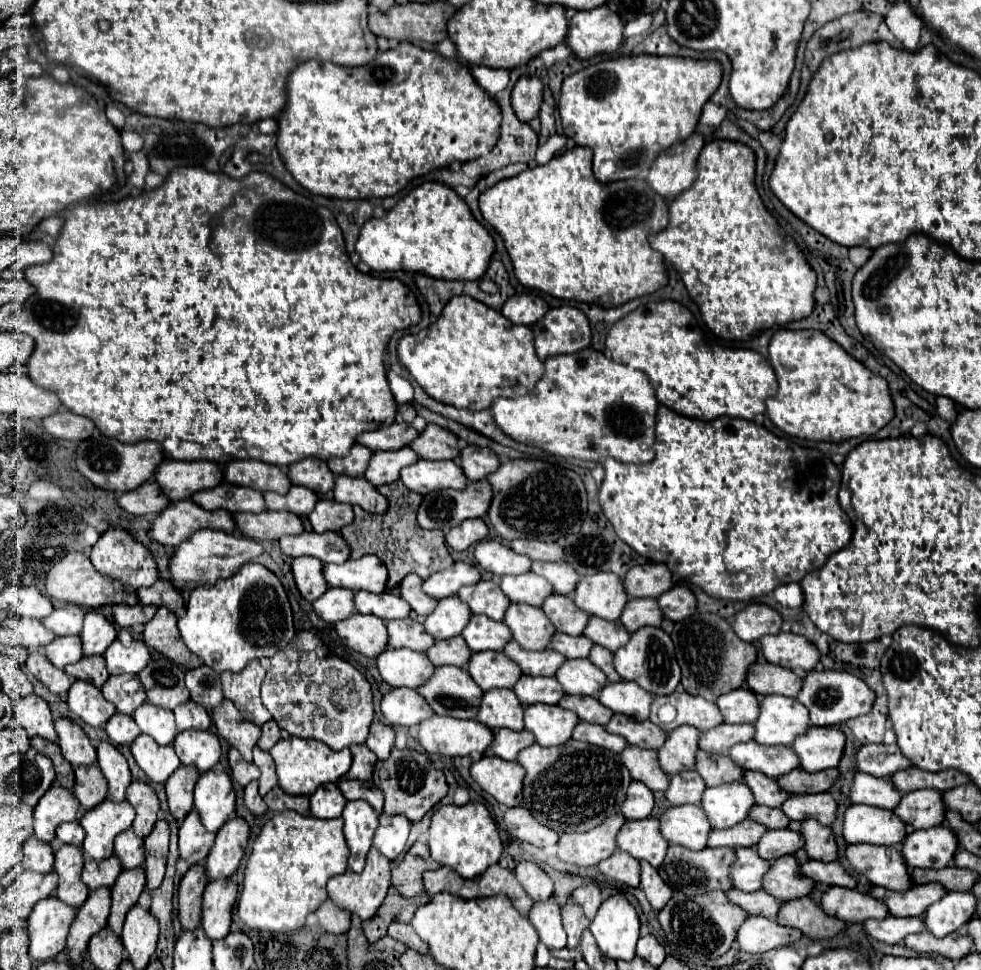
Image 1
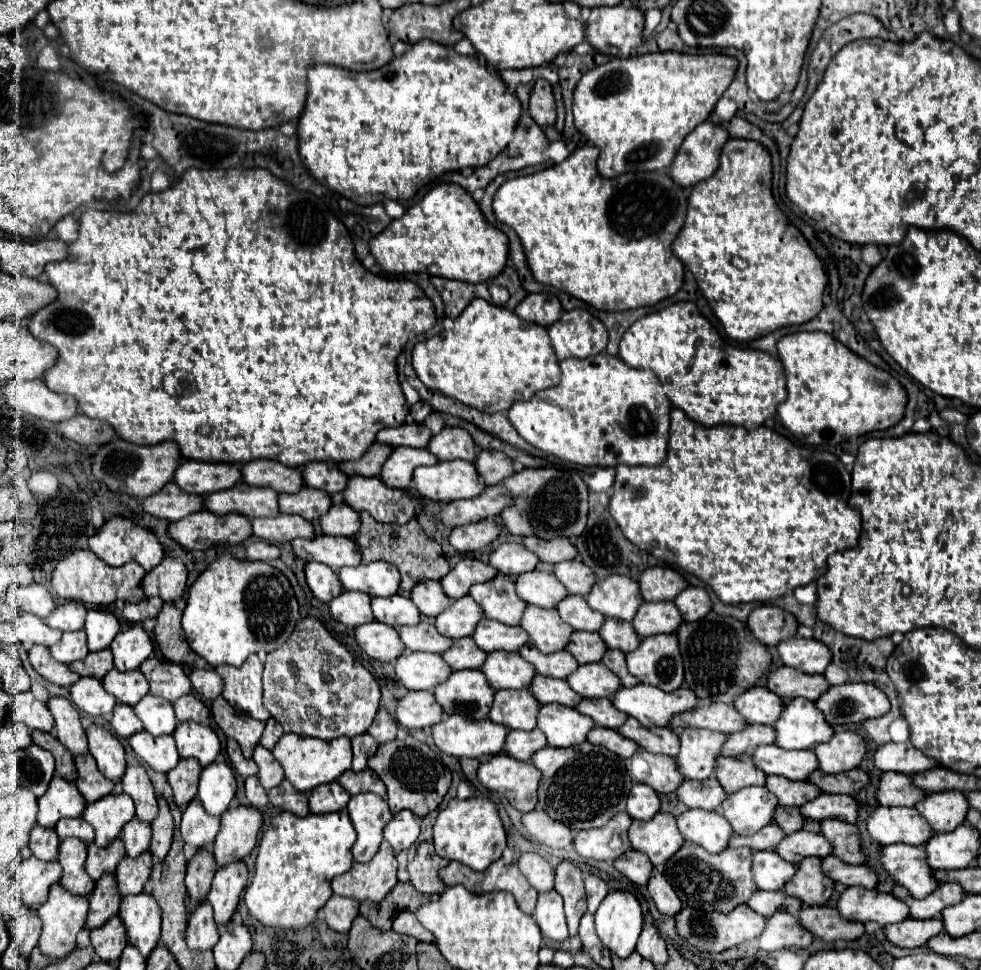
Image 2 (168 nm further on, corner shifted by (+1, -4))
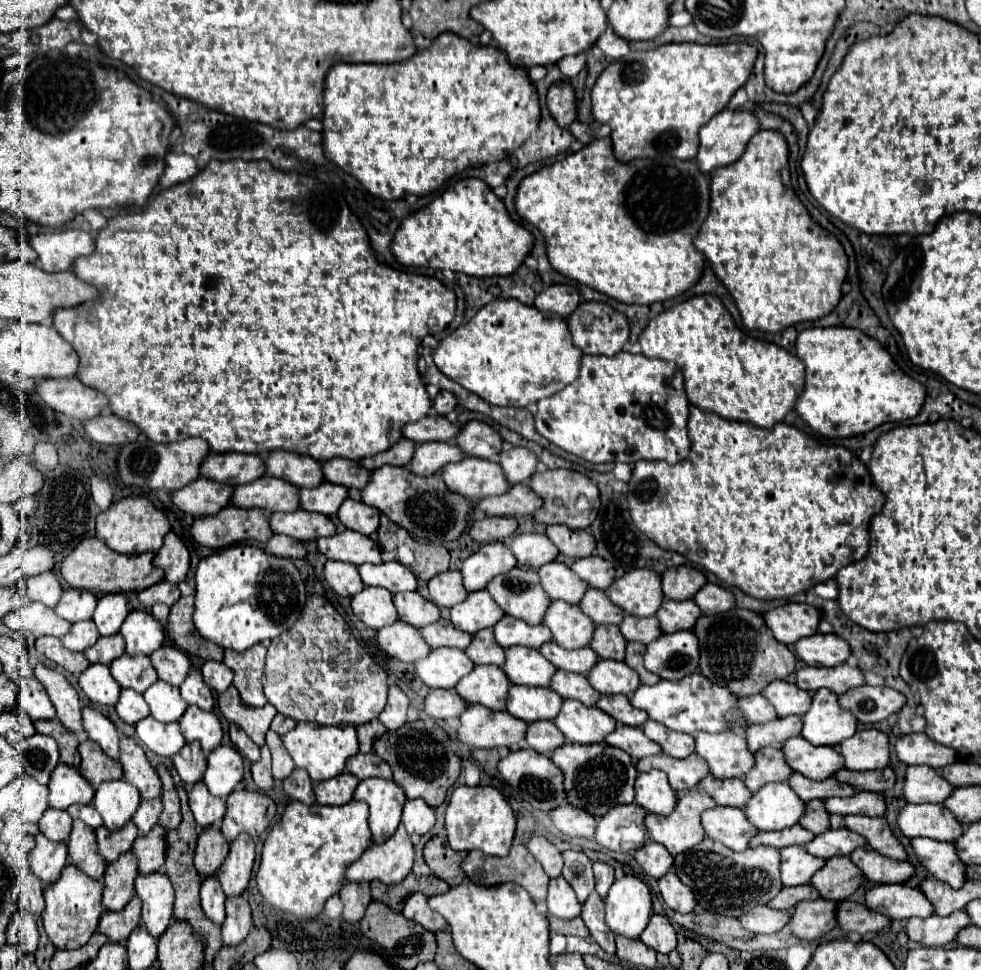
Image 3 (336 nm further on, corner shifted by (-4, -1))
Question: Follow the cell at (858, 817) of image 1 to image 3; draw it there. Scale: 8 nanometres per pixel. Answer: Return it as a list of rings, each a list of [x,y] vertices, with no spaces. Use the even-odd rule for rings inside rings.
[[[907,803],[897,815],[897,827],[909,839],[929,837],[935,841],[953,841],[959,833],[963,833],[963,825],[959,825],[959,821],[955,821],[943,805],[933,803]]]

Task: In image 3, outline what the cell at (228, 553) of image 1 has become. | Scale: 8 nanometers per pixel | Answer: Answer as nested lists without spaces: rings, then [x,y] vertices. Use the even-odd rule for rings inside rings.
[[[273,535],[265,543],[265,551],[273,553],[273,555],[281,555],[281,557],[303,557],[305,555],[303,543],[297,539],[291,539],[287,535]]]

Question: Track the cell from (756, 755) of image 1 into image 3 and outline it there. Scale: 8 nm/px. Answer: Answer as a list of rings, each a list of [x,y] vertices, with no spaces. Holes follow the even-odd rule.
[[[793,737],[783,745],[783,755],[787,765],[813,781],[823,781],[843,767],[835,747],[815,747],[803,737]]]

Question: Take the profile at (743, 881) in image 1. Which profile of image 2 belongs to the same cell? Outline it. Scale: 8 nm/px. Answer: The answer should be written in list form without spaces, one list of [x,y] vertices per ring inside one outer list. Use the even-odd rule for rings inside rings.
[[[754,852],[754,880],[758,884],[758,890],[782,890],[794,872],[796,864],[782,860],[778,852]]]

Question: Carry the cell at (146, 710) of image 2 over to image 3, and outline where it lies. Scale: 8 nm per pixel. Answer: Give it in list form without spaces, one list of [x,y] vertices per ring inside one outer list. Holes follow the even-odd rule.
[[[157,681],[143,693],[147,705],[151,707],[151,715],[161,723],[173,723],[179,721],[185,713],[187,705],[183,705],[183,699],[179,697],[179,689]]]

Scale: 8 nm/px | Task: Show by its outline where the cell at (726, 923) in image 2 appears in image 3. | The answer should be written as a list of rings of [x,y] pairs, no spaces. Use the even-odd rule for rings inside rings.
[[[757,905],[753,911],[739,917],[741,927],[745,927],[751,933],[775,933],[781,931],[789,921],[787,911],[775,911],[767,905]]]

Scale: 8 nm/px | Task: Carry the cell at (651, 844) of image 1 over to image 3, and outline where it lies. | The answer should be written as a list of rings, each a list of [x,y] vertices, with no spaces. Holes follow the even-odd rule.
[[[693,789],[679,799],[671,815],[647,815],[645,827],[653,841],[665,845],[671,855],[677,855],[691,849],[705,837],[703,827],[699,825],[699,815],[709,807],[715,807],[715,801],[711,801],[711,797],[705,793]]]

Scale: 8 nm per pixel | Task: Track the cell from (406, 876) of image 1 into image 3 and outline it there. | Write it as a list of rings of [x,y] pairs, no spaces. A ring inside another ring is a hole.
[[[441,835],[431,837],[423,847],[423,857],[425,857],[427,867],[433,871],[435,877],[447,881],[447,885],[451,885],[451,887],[459,885],[465,879],[465,875],[459,867],[465,855],[467,853],[453,851],[447,845],[447,839],[441,837]]]

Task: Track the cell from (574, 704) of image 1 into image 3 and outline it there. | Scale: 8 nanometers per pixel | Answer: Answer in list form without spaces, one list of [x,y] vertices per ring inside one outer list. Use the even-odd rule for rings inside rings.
[[[601,695],[601,699],[597,701],[595,707],[605,711],[617,723],[623,723],[623,725],[639,727],[643,721],[647,721],[647,713],[631,707],[627,695]]]

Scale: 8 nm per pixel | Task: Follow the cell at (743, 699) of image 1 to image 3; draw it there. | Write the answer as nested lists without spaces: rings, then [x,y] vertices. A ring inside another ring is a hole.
[[[773,681],[761,691],[761,695],[775,707],[777,717],[787,715],[801,717],[811,705],[811,695],[789,681]]]

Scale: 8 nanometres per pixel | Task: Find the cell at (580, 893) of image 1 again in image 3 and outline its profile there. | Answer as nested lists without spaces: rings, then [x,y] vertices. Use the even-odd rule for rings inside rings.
[[[593,863],[593,873],[595,873],[595,889],[599,893],[601,899],[607,897],[609,887],[613,885],[615,877],[613,877],[613,867],[607,863]]]

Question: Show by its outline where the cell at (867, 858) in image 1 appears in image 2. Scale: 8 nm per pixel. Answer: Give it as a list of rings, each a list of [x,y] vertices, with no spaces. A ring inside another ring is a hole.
[[[890,844],[882,848],[882,864],[894,880],[910,890],[912,896],[928,896],[938,886],[934,870],[926,864],[922,846]]]

